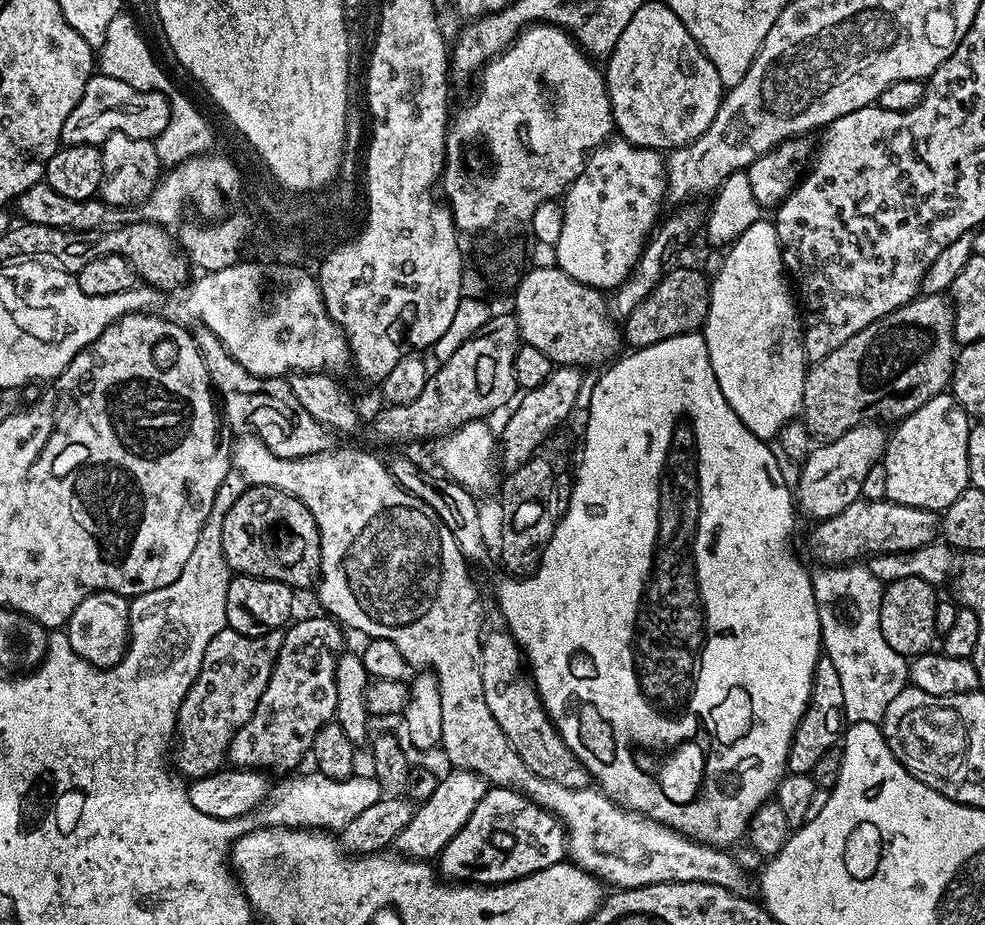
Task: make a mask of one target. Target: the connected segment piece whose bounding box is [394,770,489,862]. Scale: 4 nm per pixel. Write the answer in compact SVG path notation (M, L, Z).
M452 770L449 773L449 776L440 776L438 786L430 798L419 801L406 830L398 834L394 848L399 855L425 862L439 857L446 842L450 842L450 838L454 838L454 834L466 826L466 818L474 814L474 806L478 806L478 802L482 802L487 794L489 785L478 774L470 770Z

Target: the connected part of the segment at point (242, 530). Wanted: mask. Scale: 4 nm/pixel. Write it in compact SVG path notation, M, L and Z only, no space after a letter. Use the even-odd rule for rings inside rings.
M261 484L247 487L234 502L222 524L222 550L230 569L235 573L250 577L264 577L280 581L294 590L311 589L319 579L321 566L321 544L316 523L305 504L278 490Z

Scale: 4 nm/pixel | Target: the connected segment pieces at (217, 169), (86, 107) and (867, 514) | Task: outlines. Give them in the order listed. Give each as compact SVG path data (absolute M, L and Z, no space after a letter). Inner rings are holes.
M191 156L181 164L173 164L161 175L154 190L138 207L119 208L108 204L105 200L75 200L66 198L66 194L58 194L54 186L41 182L30 186L14 202L14 208L20 211L21 221L37 224L38 226L54 226L73 232L93 232L119 228L122 224L133 224L135 220L145 220L151 224L173 226L184 216L188 207L198 208L205 214L206 219L212 220L223 215L224 196L228 196L236 187L242 184L242 176L237 165L224 156Z
M96 72L87 80L86 90L78 106L70 112L62 126L60 140L63 145L103 145L112 133L126 133L128 137L153 141L169 125L170 104L168 96L161 92L142 92L121 79L110 78Z
M887 498L882 500L855 500L842 514L821 520L815 527L816 548L827 565L847 564L871 557L873 554L911 554L935 544L942 528L939 515L925 508L902 506Z

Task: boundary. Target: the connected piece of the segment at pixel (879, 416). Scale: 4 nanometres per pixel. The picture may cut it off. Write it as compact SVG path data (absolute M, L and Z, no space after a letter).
M917 295L909 304L902 305L898 310L894 310L890 314L886 314L880 320L876 320L870 326L866 326L858 334L854 334L854 338L850 338L846 342L842 342L842 346L838 346L838 350L834 350L830 354L826 354L826 358L815 361L807 369L804 378L804 403L802 405L802 420L804 416L804 428L808 432L804 432L804 428L800 422L793 422L787 428L782 428L778 437L782 449L786 450L790 458L796 461L803 461L813 448L819 448L821 444L828 444L832 440L836 440L842 434L846 434L854 426L865 422L885 422L884 420L892 420L891 422L899 422L905 416L909 416L914 410L918 410L927 400L941 395L951 385L952 372L956 368L956 353L958 345L956 343L956 335L954 334L954 310L952 309L952 301L947 295L938 296Z

